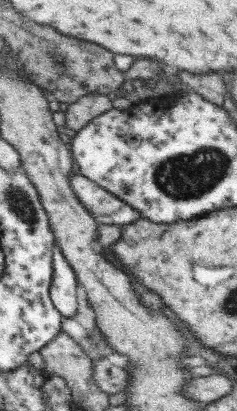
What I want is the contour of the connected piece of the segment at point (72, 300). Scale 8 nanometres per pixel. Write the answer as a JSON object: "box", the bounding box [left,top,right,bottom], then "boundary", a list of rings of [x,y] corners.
{"box":[51,245,78,318],"boundary":[[[60,245],[54,247],[54,275],[51,297],[63,318],[75,318],[78,313],[78,275],[66,260]]]}

